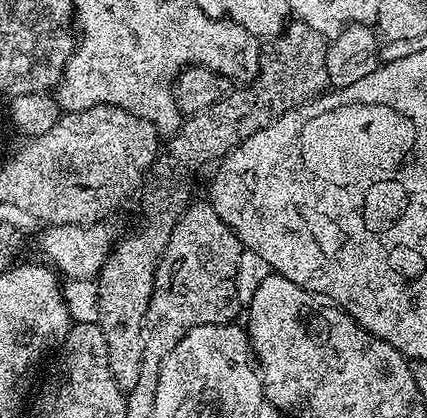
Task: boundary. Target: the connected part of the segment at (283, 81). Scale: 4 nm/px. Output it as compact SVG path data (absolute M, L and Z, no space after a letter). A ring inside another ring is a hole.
M298 21L288 22L286 29L281 34L272 39L266 40L259 48L259 72L257 77L250 85L244 86L242 89L235 89L239 91L228 90L223 98L217 100L213 105L209 105L205 109L201 109L196 115L188 115L184 118L183 123L179 126L178 131L166 140L165 146L162 148L161 154L156 158L155 163L151 166L149 172L150 178L155 178L151 184L148 182L142 188L143 191L143 220L124 237L123 240L116 242L112 246L109 257L105 261L105 265L99 270L97 282L99 285L99 321L98 325L101 333L105 333L105 345L109 348L109 373L113 373L113 381L117 381L117 385L122 391L129 392L133 389L133 385L137 385L137 377L141 377L141 363L145 360L144 344L143 344L143 313L148 309L149 299L152 293L152 285L155 283L155 271L159 267L159 262L163 256L165 245L169 245L169 237L173 233L175 223L179 220L179 216L183 214L183 208L188 206L189 198L187 199L187 182L198 173L202 167L210 168L212 164L223 158L227 152L232 151L234 147L240 147L253 133L257 133L265 125L272 123L277 116L285 114L286 111L293 110L294 107L300 107L303 103L307 103L314 99L316 95L324 94L328 90L329 84L326 73L326 51L328 40L321 33L317 33L317 29L313 29L309 25L300 23Z

